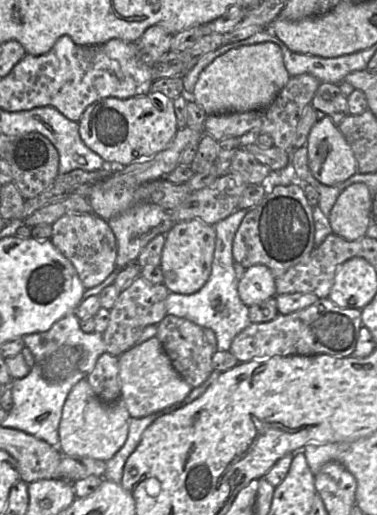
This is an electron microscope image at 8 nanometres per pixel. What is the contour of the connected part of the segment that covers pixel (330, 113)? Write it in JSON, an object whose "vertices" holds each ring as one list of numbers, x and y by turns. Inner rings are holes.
{"vertices":[[321,82,310,104,320,116,328,116,335,125,349,114,347,98,342,94,339,84]]}

